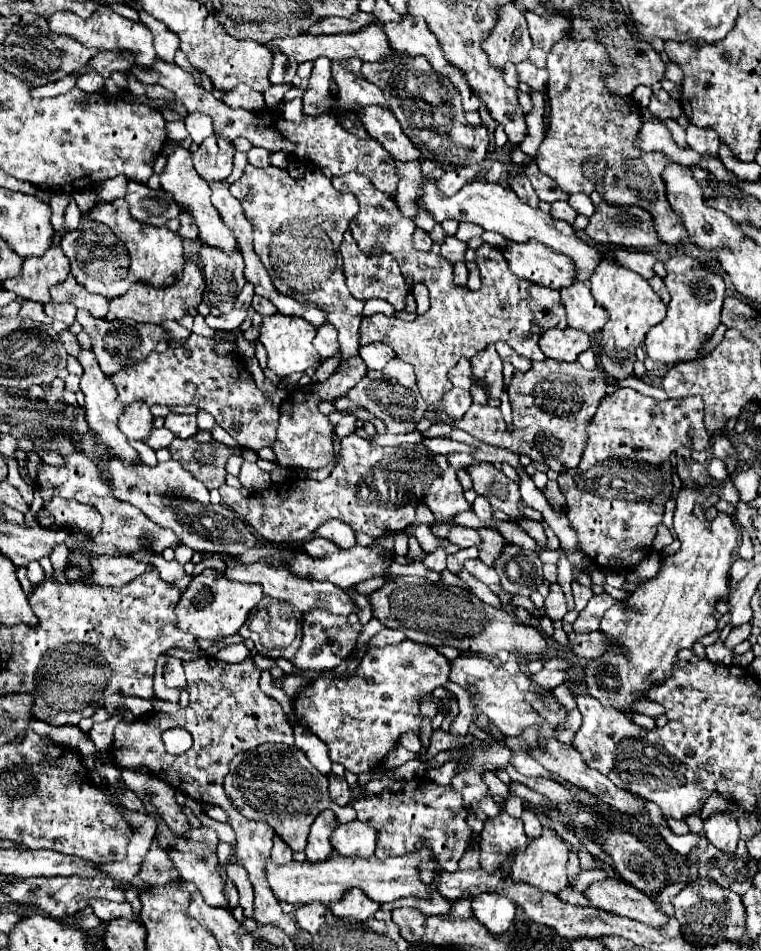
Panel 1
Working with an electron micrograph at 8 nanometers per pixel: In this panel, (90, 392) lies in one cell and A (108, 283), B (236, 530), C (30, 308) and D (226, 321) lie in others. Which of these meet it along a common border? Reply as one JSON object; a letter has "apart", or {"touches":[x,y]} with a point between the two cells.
{"A":"apart","B":{"touches":[122,462]},"C":"apart","D":"apart"}

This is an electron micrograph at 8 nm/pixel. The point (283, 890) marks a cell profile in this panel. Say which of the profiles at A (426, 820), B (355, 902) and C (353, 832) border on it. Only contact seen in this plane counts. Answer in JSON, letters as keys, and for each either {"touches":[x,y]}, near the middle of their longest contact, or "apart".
{"A":{"touches":[406,854]},"B":{"touches":[361,890]},"C":{"touches":[353,855]}}

